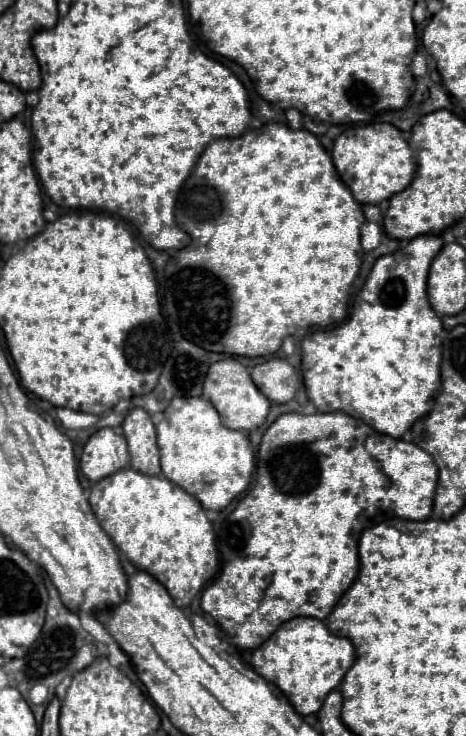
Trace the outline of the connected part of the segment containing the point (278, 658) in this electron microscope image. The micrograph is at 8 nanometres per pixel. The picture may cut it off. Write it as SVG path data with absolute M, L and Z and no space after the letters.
M299 616L283 622L277 632L253 652L253 670L279 686L301 716L309 716L315 714L323 706L323 698L341 684L353 660L355 648L347 638L331 634L323 620Z

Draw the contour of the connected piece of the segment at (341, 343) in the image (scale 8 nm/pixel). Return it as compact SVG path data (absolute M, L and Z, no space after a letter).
M423 234L423 236L417 236L413 238L409 244L407 244L407 250L399 250L399 252L393 252L393 254L387 254L387 256L381 256L377 258L377 262L373 264L373 270L363 286L363 290L355 296L353 300L353 312L351 316L337 328L333 330L319 330L319 332L313 332L309 336L303 338L301 342L301 370L303 370L303 382L305 382L305 388L307 388L307 396L309 400L315 404L315 408L319 412L345 412L353 418L359 418L363 422L367 422L375 432L379 434L387 434L391 438L401 438L403 432L407 428L411 428L411 424L425 416L431 406L435 404L435 398L439 396L441 392L441 376L439 376L439 364L441 364L441 332L443 332L443 324L441 324L441 318L439 314L431 308L429 300L427 300L427 270L435 258L435 254L443 248L443 236L439 234Z

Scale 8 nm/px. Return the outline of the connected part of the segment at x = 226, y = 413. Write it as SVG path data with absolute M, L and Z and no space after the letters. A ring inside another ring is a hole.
M225 358L209 366L203 384L203 398L207 398L217 408L223 426L241 432L259 428L265 422L271 408L271 402L267 402L267 398L263 398L263 394L259 394L259 388L251 382L249 370L235 358Z

